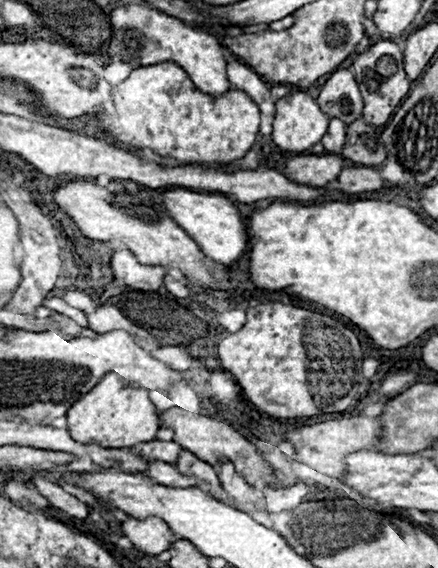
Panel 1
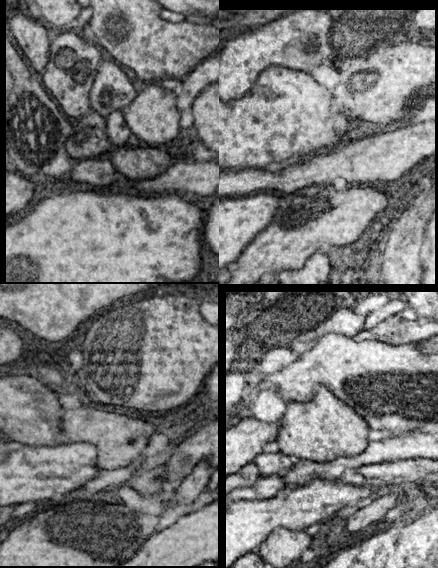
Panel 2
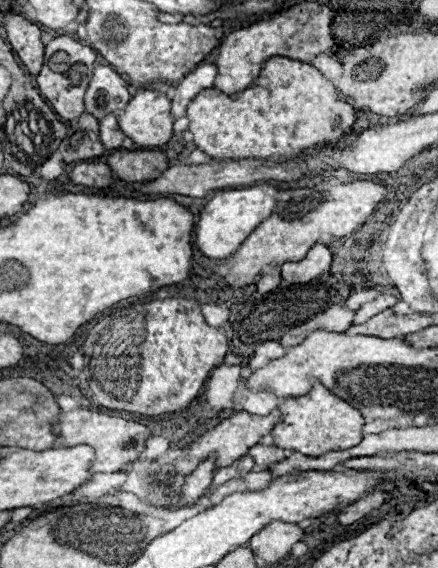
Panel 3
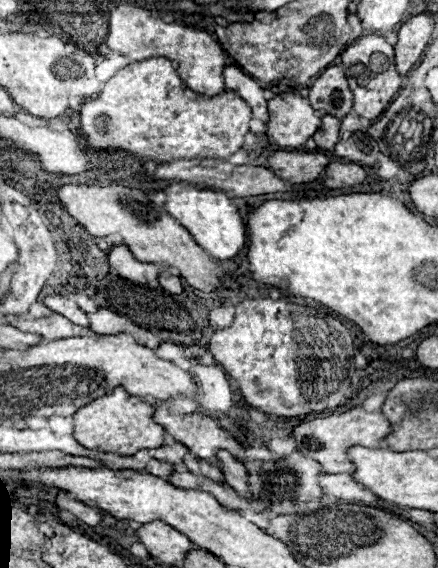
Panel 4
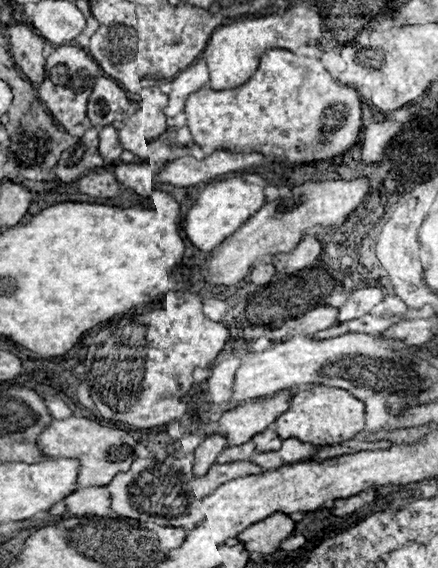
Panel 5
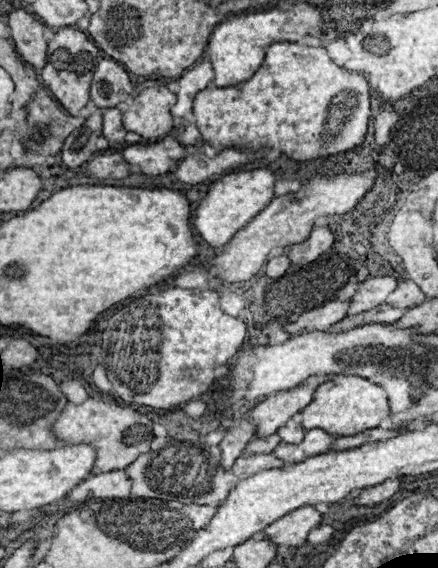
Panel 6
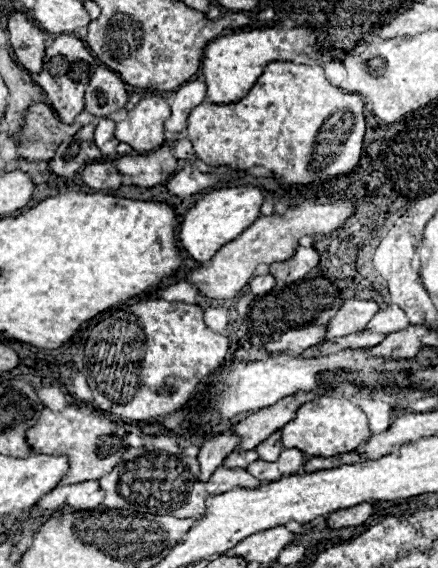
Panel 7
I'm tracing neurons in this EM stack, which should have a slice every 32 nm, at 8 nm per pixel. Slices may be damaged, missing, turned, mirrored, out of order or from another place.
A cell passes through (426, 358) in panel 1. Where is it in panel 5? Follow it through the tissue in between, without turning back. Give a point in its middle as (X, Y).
(3, 366)

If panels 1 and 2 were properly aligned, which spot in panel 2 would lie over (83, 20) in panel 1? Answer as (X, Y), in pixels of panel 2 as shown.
(360, 24)

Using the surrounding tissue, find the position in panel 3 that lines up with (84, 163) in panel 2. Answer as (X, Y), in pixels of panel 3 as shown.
(79, 165)

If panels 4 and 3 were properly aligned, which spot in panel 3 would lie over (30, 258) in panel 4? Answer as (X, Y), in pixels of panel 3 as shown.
(407, 258)

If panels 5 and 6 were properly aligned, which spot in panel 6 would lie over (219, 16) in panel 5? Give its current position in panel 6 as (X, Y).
(222, 11)

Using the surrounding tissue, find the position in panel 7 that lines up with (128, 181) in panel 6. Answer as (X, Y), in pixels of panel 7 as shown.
(118, 191)

